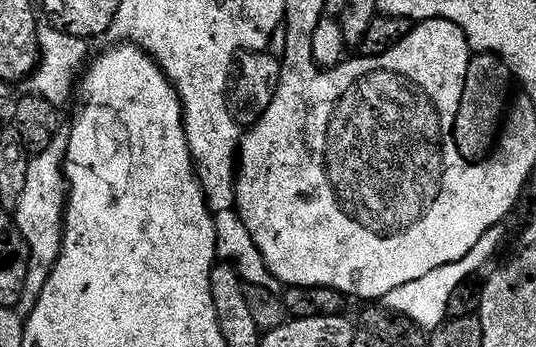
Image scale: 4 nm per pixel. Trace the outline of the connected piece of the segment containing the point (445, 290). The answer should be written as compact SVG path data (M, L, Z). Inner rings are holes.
M499 226L488 230L484 238L460 262L452 262L448 266L440 266L440 270L432 270L432 274L424 274L416 282L407 282L406 285L392 290L384 297L384 304L389 311L396 316L407 316L413 324L418 325L423 330L433 330L439 328L447 319L446 307L450 304L450 299L454 296L454 291L469 278L473 272L478 272L494 255L498 252L498 247L505 238L505 227Z

